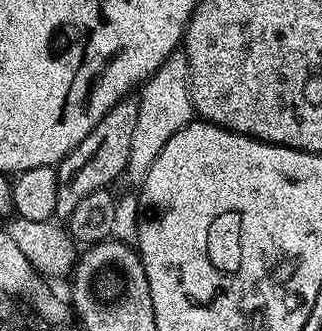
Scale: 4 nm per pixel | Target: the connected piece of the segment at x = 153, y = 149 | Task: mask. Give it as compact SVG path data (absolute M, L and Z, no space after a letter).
M182 50L171 53L165 64L154 73L153 77L148 78L140 87L139 93L142 96L138 97L138 118L136 130L132 137L132 150L129 151L129 164L127 165L125 176L127 180L133 183L133 186L140 186L144 182L145 176L148 175L148 170L151 167L151 162L157 158L157 153L161 152L165 144L169 142L170 136L173 136L181 128L188 125L194 117L192 108L190 83L188 82L188 56Z

